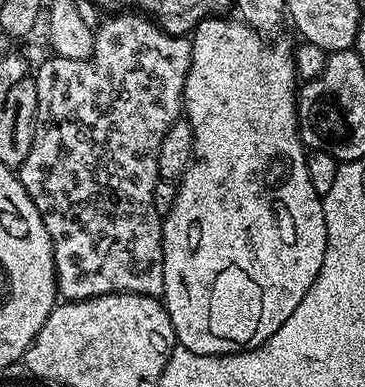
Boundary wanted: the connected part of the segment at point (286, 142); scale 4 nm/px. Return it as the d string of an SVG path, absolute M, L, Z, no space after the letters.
M211 17L198 24L192 32L190 68L182 94L185 122L190 124L193 162L177 180L175 201L162 221L162 252L164 253L164 289L160 299L174 326L175 340L192 353L201 355L235 355L238 351L249 351L260 346L288 317L292 309L304 301L304 293L316 281L320 265L324 265L326 248L326 222L322 212L322 201L308 181L306 164L307 148L298 132L298 96L300 80L294 68L294 53L291 44L274 43L269 47L267 40L238 17Z

